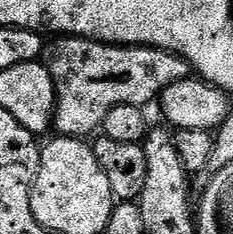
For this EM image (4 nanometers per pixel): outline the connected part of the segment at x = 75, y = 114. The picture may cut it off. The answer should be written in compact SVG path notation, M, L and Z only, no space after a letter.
M63 36L54 41L44 53L43 63L55 82L57 105L53 111L53 128L57 136L88 137L88 132L96 133L100 129L103 118L107 118L107 110L124 104L145 108L152 100L154 103L161 97L167 86L191 76L190 66L183 57L174 56L162 48L148 48L142 44L101 44L98 40L84 40L81 36Z

